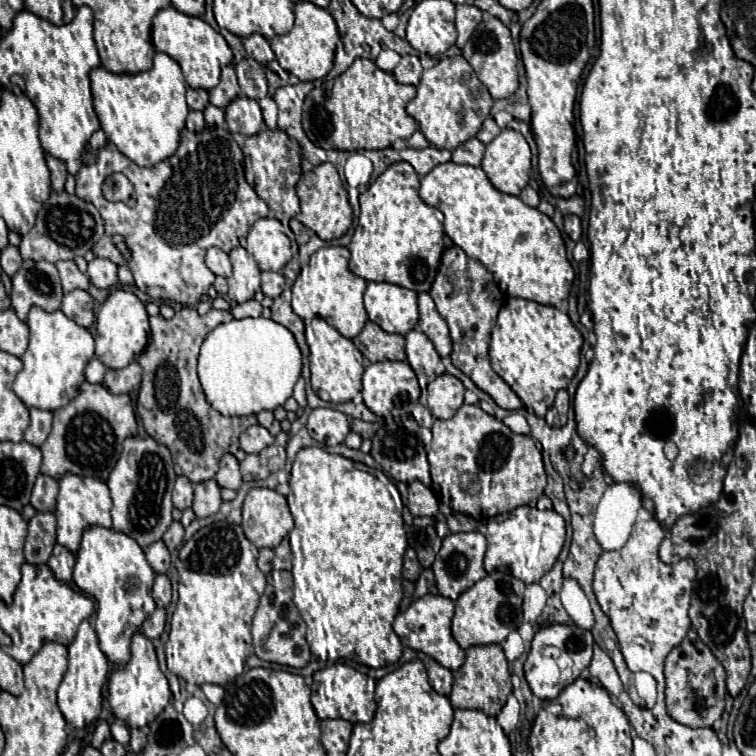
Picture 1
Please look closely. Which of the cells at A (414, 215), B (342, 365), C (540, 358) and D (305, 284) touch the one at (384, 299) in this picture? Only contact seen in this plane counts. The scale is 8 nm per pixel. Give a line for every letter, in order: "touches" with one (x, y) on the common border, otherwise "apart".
A: touches (394, 284)
B: apart
C: apart
D: touches (363, 301)

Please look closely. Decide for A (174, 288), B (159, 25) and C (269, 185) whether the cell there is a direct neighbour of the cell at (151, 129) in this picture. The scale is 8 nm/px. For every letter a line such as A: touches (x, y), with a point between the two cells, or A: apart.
A: touches (147, 166)
B: touches (177, 63)
C: apart

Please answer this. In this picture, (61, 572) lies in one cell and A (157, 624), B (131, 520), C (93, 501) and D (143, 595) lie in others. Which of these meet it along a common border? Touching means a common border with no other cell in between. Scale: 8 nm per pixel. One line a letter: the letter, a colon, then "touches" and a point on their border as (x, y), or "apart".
A: apart
B: apart
C: touches (66, 549)
D: touches (72, 569)

